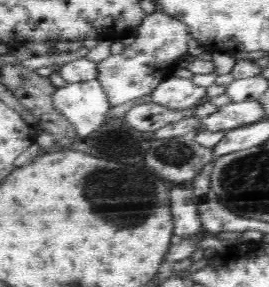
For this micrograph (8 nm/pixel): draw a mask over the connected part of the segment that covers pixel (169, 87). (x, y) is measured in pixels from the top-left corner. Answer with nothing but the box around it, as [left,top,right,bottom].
[152,75,206,110]

